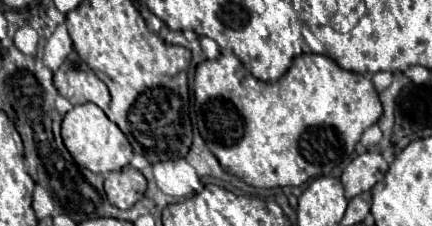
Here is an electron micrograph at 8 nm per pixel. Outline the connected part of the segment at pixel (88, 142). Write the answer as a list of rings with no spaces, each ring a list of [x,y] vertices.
[[[84,103],[76,105],[72,111],[64,115],[62,121],[62,139],[70,155],[80,168],[86,168],[92,173],[110,173],[126,167],[134,155],[126,135],[120,131],[116,123],[112,123],[106,113],[94,105],[94,103]]]

